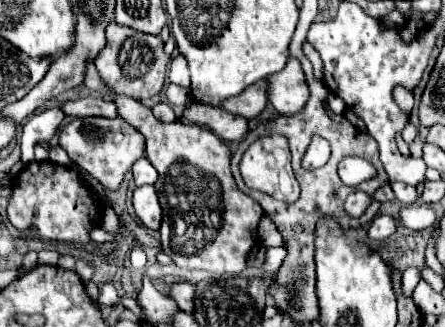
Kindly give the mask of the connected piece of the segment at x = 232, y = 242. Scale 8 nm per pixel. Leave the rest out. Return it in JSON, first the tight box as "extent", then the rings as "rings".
{"extent":[116,95,264,275],"rings":[[[116,95],[118,113],[122,119],[134,125],[144,139],[146,139],[146,157],[158,171],[158,181],[154,183],[160,207],[162,207],[162,251],[178,265],[184,269],[204,269],[216,275],[240,275],[246,269],[246,253],[258,243],[258,221],[264,215],[262,207],[248,195],[244,195],[230,173],[230,149],[226,143],[216,137],[210,129],[202,125],[186,125],[180,121],[174,123],[160,123],[154,119],[152,111],[144,107],[140,101],[126,97],[126,95]]]}

